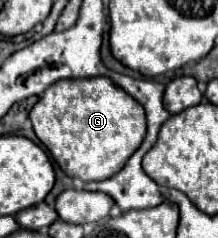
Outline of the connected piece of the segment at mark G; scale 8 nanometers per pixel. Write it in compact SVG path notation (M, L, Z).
M106 76L78 78L78 80L70 78L70 80L54 82L52 86L46 88L42 98L30 110L30 120L38 140L48 148L48 152L52 154L56 164L62 168L62 172L70 178L80 178L82 182L104 180L120 172L126 160L136 152L136 148L140 146L146 134L144 108Z

